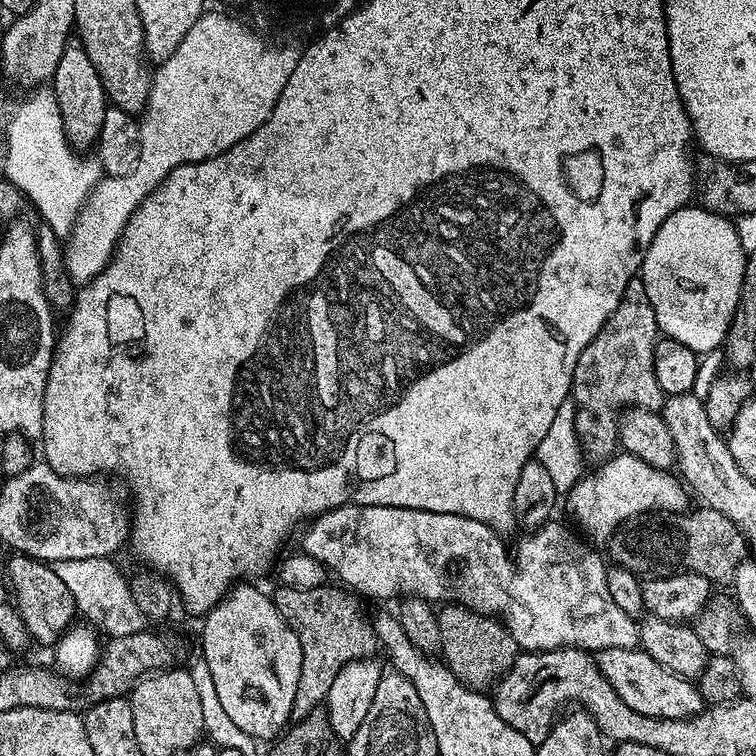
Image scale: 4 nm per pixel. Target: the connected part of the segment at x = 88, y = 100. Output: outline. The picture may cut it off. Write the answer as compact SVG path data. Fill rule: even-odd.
M70 42L62 50L62 58L59 59L50 81L50 90L56 95L68 144L80 154L87 153L89 151L87 148L95 149L110 104L105 97L102 82L98 78L98 70L94 70L94 62L90 62L90 54L86 54L86 50L79 42Z

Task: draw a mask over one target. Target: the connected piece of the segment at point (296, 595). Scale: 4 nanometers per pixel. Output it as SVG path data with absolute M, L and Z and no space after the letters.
M280 586L277 592L271 593L278 614L282 614L290 630L298 634L298 642L302 646L302 674L298 678L298 690L294 694L292 707L292 715L296 720L306 718L327 701L330 685L344 666L373 655L368 645L370 626L360 618L357 597L343 587L335 587L298 589Z

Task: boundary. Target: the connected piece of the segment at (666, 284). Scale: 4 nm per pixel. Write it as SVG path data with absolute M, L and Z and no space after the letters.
M702 206L680 208L666 218L643 258L640 279L646 286L646 296L654 308L656 326L667 338L680 342L697 355L716 351L723 345L734 310L741 294L747 253L741 246L735 223L721 213L711 212Z

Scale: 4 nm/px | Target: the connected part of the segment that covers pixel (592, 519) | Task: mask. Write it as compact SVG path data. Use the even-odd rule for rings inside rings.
M617 453L597 468L600 469L583 475L565 499L569 512L579 526L577 529L589 541L594 540L593 543L606 541L628 519L631 521L651 512L682 512L689 507L689 493L677 475L652 467L633 455Z

